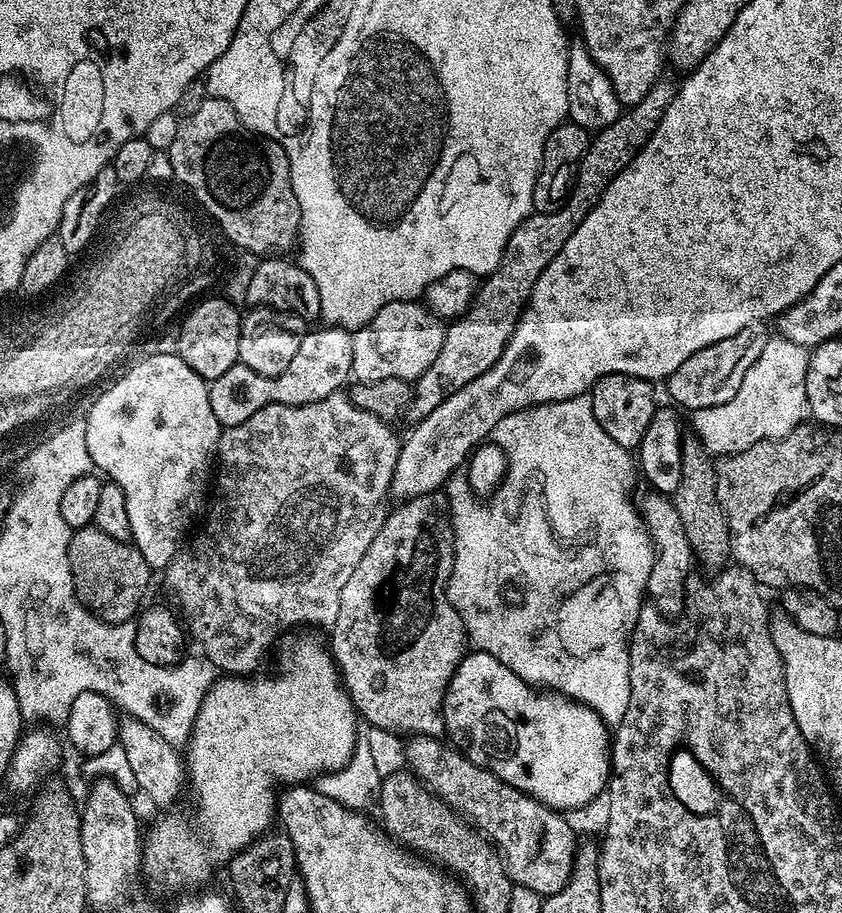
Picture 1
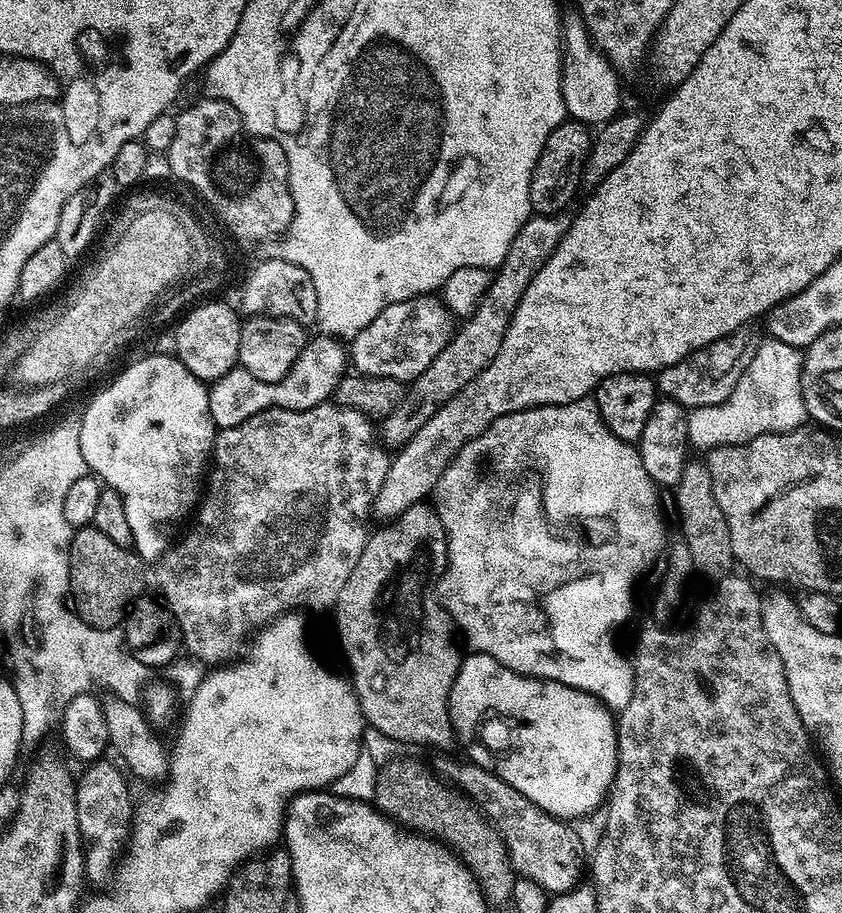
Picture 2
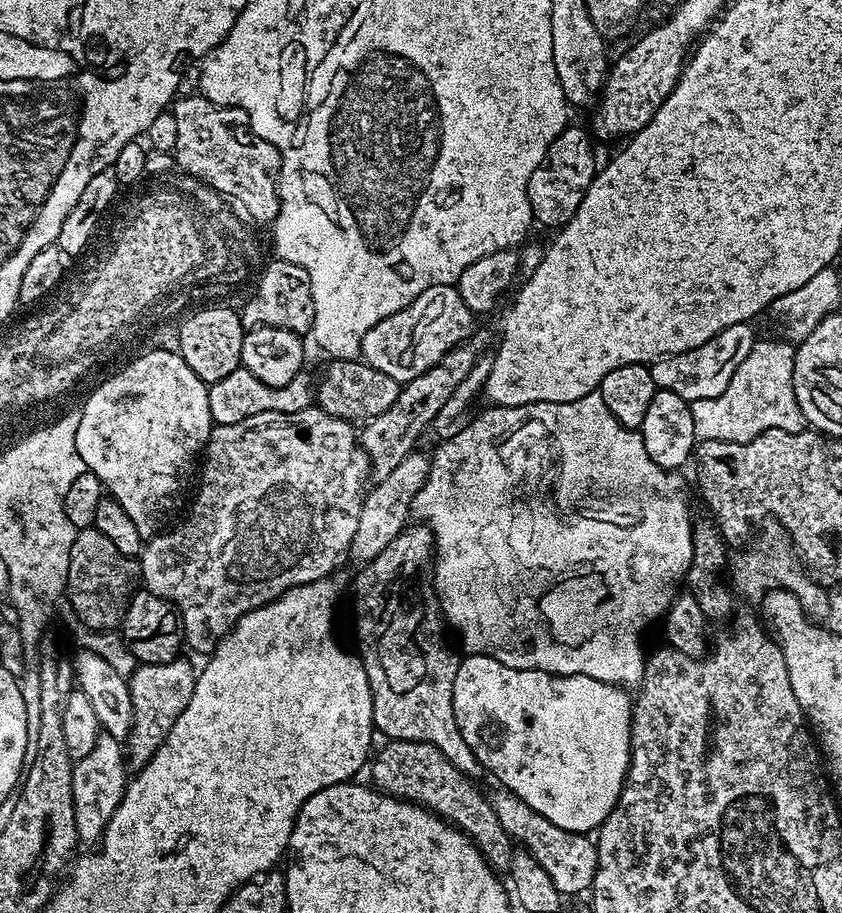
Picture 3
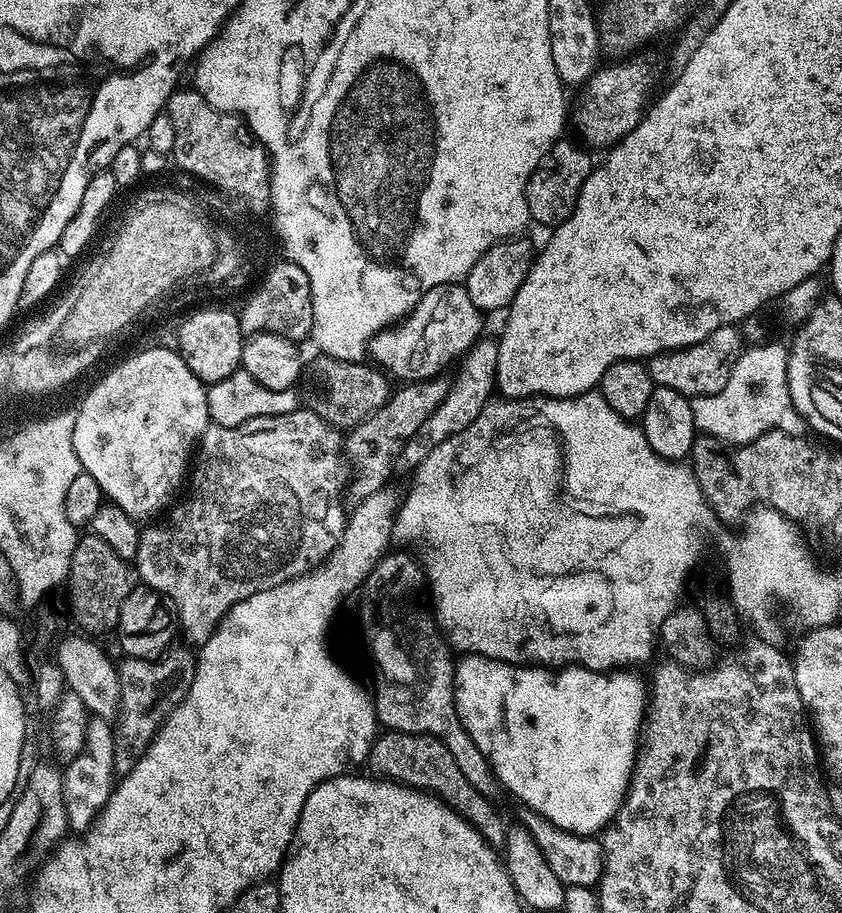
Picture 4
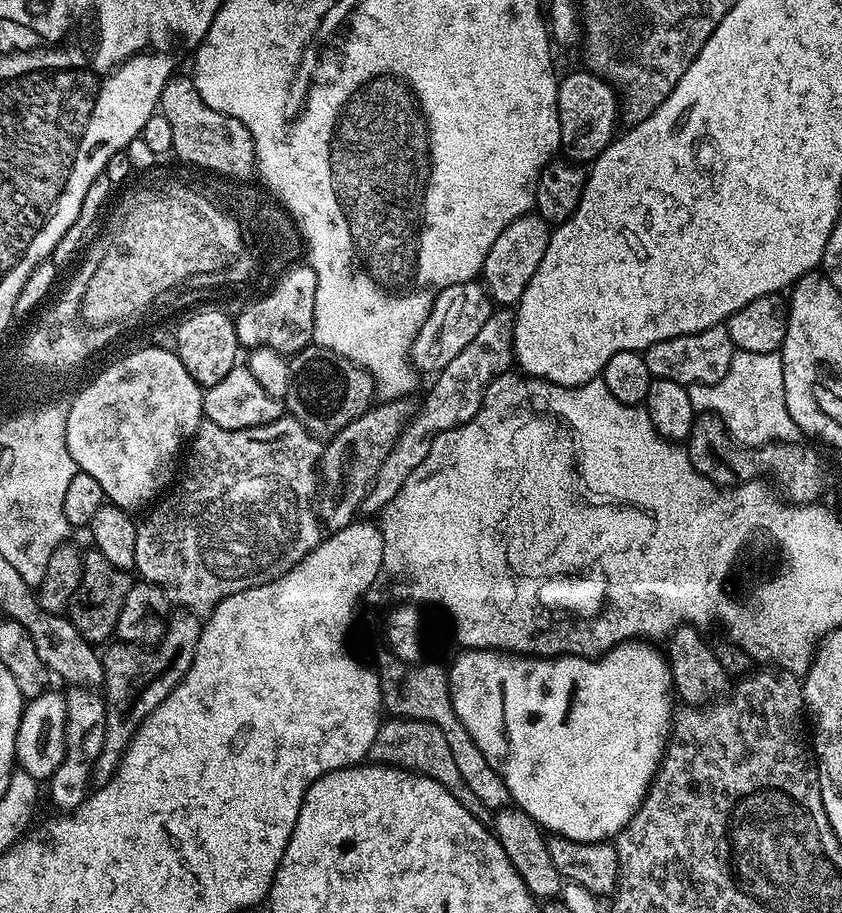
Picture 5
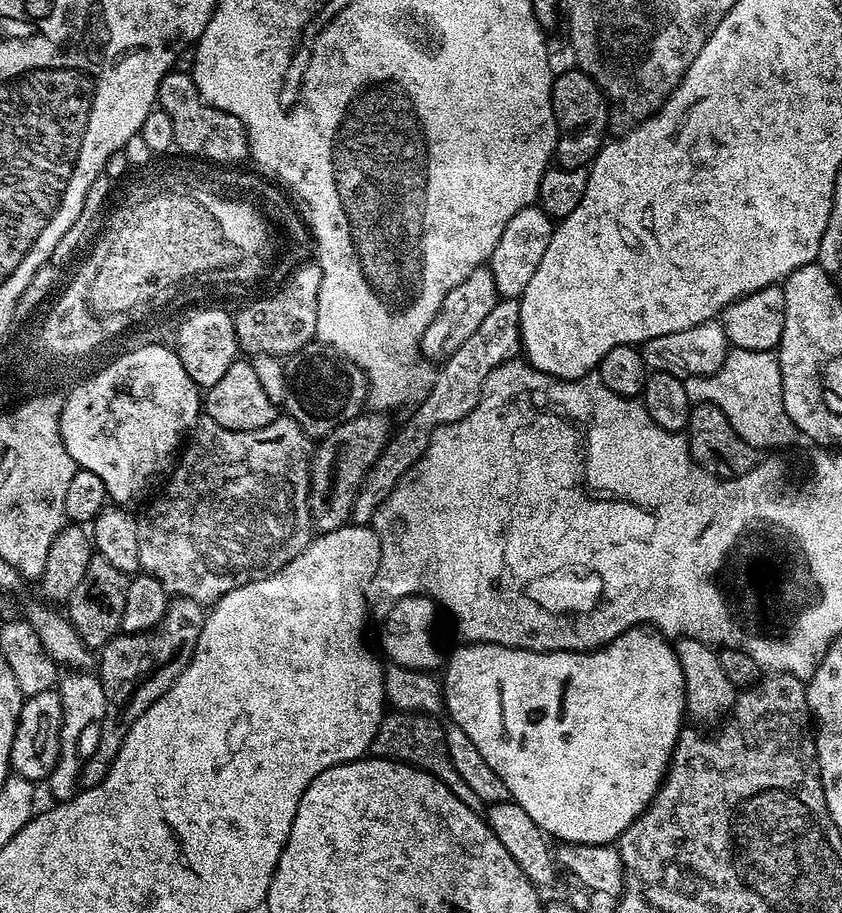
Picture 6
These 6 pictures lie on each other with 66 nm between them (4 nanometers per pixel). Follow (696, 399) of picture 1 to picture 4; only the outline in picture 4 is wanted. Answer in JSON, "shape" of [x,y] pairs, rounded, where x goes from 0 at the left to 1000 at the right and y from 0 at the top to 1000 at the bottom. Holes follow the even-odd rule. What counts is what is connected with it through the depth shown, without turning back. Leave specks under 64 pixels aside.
{"shape":[[[863,355],[848,366],[838,366],[834,375],[824,375],[818,381],[802,381],[795,386],[783,386],[768,391],[770,409],[776,422],[781,425],[805,427],[805,432],[815,435],[842,434],[853,432],[857,423],[867,414],[867,405],[872,405],[872,396],[881,384],[881,367],[878,358]]]}

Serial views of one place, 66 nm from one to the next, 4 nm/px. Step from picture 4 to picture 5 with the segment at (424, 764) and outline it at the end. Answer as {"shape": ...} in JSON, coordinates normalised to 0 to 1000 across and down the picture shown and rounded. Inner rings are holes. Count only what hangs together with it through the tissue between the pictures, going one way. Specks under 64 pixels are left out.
{"shape":[[[457,788],[449,804],[444,804],[444,813],[439,817],[436,831],[444,837],[479,841],[480,844],[492,846],[495,850],[515,852],[515,857],[530,861],[530,865],[534,865],[534,870],[539,870],[539,874],[544,874],[544,878],[549,878],[549,883],[553,883],[553,887],[558,887],[561,894],[575,896],[581,893],[582,886],[568,878],[563,865],[553,861],[549,847],[544,844],[539,826],[534,826],[534,817],[530,814],[530,804],[525,804],[525,800],[520,800],[520,795],[512,791]]]}

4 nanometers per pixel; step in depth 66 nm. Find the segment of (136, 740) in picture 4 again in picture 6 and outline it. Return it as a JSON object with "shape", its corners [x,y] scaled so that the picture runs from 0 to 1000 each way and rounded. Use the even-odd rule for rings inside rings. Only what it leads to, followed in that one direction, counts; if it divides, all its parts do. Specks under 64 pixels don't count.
{"shape":[[[211,653],[201,656],[197,673],[185,688],[176,692],[139,694],[125,710],[118,711],[116,739],[128,772],[116,821],[112,821],[95,849],[96,864],[116,861],[116,857],[126,852],[154,795],[159,795],[159,791],[164,791],[164,786],[169,786],[169,782],[173,782],[173,778],[178,778],[178,773],[183,773],[183,769],[207,751],[211,738],[221,734],[230,708],[235,708],[235,694],[240,694],[243,674],[243,663]]]}

